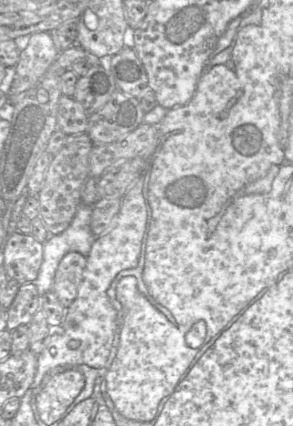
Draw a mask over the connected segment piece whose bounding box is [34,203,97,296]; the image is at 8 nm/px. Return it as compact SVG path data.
M82 203L68 228L43 243L43 262L34 281L40 296L53 290L56 270L67 253L79 252L86 259L89 256L97 238L91 229L92 210L93 206Z

